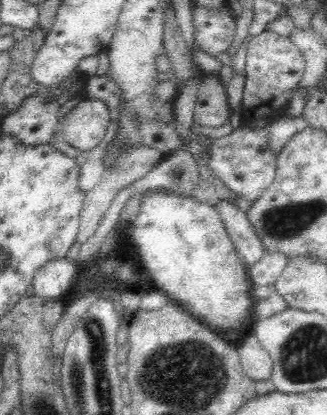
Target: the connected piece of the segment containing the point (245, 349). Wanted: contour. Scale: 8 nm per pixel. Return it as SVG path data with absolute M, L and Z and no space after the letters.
M252 330L242 337L236 347L246 375L255 381L270 378L272 359Z

